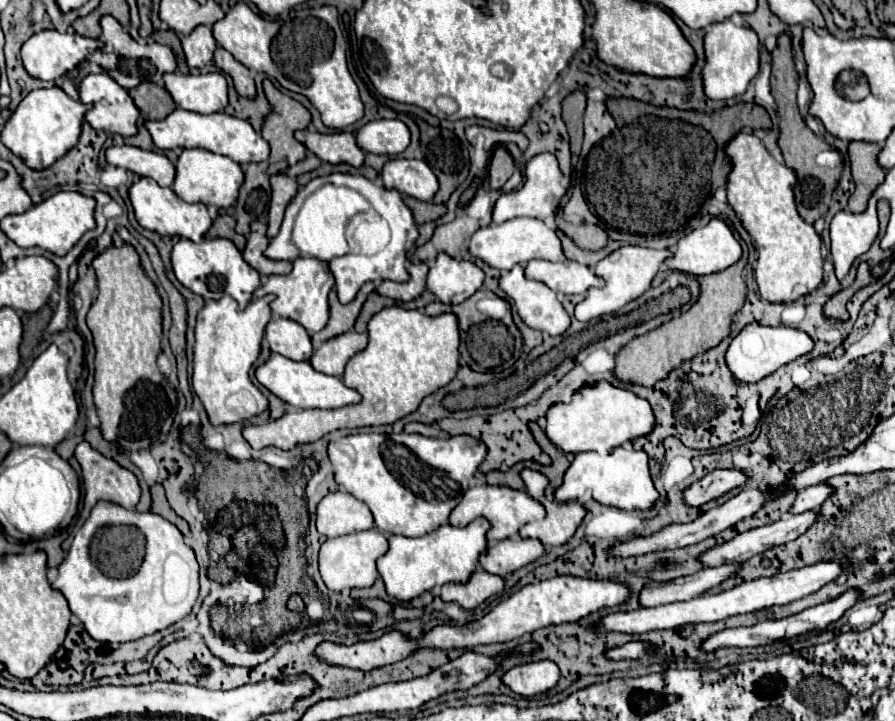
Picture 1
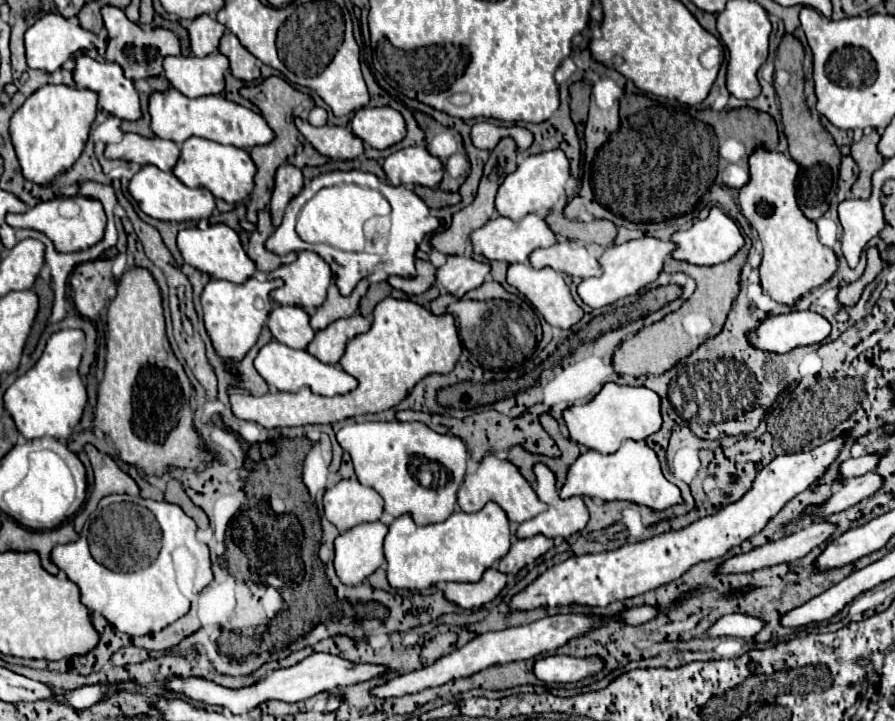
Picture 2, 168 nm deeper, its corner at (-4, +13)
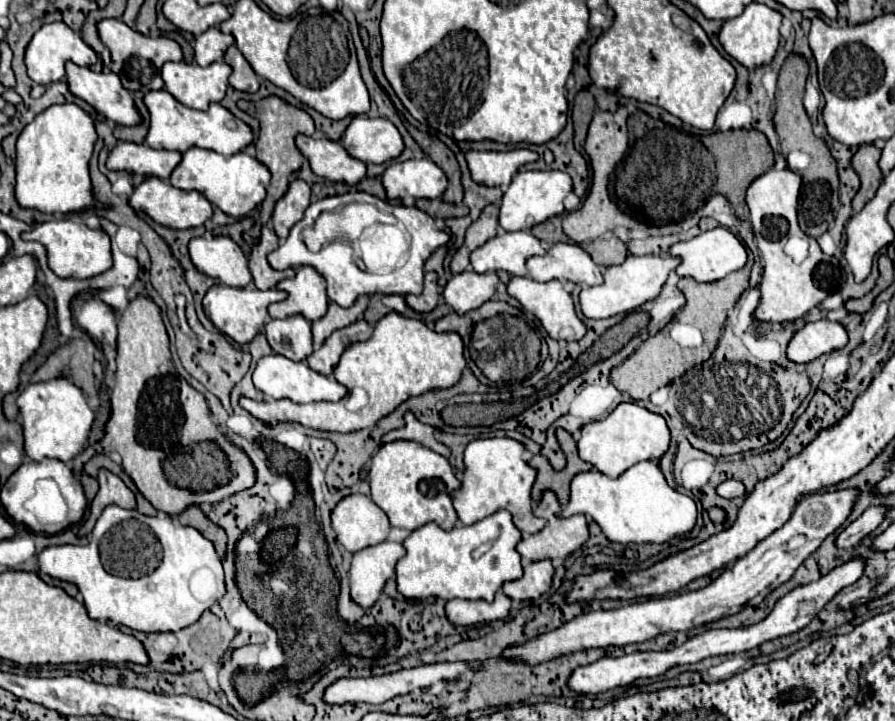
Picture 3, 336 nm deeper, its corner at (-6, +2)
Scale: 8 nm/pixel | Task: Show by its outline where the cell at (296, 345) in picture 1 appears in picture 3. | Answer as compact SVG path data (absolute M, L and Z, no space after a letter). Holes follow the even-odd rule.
M302 316L268 320L264 326L270 348L290 360L304 362L312 354L310 322Z

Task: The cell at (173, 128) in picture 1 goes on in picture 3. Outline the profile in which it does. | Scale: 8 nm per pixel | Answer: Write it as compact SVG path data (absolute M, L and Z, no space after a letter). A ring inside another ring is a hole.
M156 90L148 92L144 96L144 104L150 112L150 128L146 134L146 144L152 148L166 148L166 150L176 150L176 152L186 152L192 146L198 148L208 148L214 150L226 158L232 154L244 150L246 146L252 144L254 132L250 126L246 126L242 120L238 120L232 112L228 112L220 104L210 104L208 110L194 110L188 106L182 106L172 94L166 90ZM234 120L236 126L228 128L228 122Z

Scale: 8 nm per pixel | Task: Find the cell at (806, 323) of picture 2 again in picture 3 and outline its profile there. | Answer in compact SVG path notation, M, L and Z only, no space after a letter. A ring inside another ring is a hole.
M830 320L808 322L790 340L788 360L806 364L822 354L844 348L846 344L848 344L848 334L840 322L830 322Z

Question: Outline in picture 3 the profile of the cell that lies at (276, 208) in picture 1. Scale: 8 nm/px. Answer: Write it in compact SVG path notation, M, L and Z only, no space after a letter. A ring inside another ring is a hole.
M294 180L288 188L288 192L276 202L274 214L272 214L272 226L280 240L284 240L290 232L290 228L302 220L304 210L310 206L310 186L304 180Z

